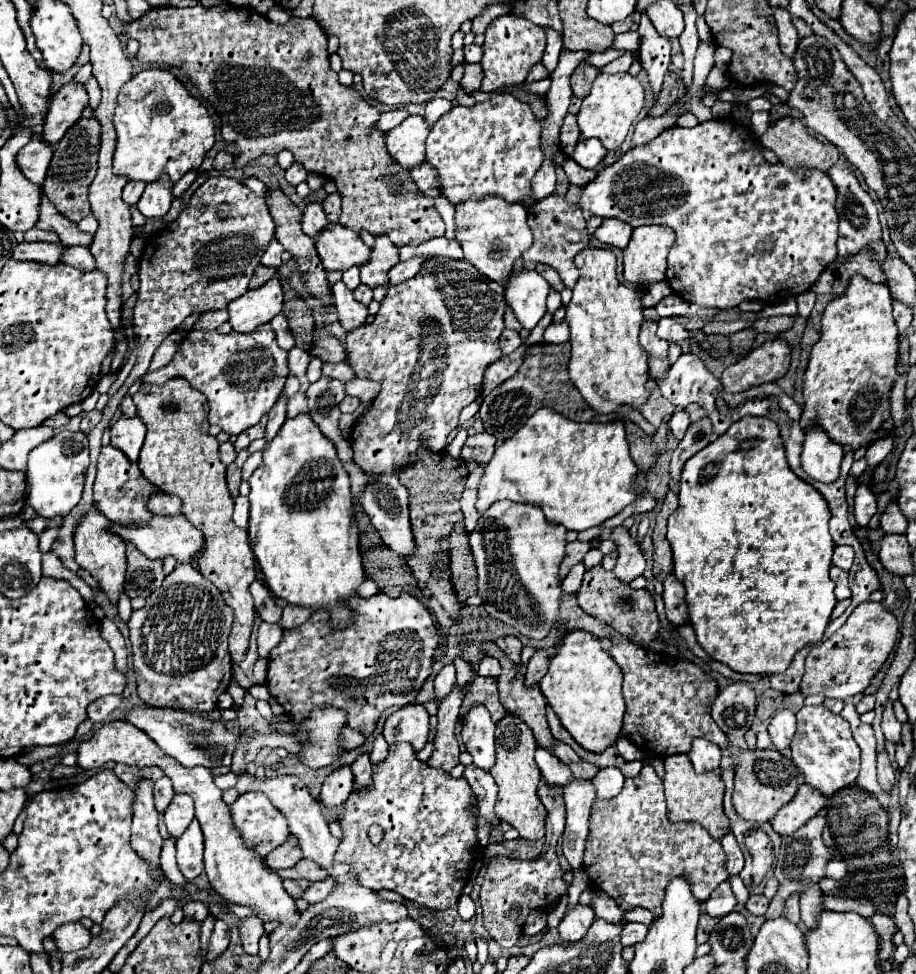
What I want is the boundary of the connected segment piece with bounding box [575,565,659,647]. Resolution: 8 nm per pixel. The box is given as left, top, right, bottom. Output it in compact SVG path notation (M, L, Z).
M601 565L587 569L585 575L583 575L583 583L581 583L579 591L575 593L575 597L577 597L579 607L585 613L605 621L613 631L621 633L627 639L633 639L637 645L649 647L649 643L657 639L659 625L657 625L653 595L647 589L633 591L631 585L617 579L613 571L605 571Z

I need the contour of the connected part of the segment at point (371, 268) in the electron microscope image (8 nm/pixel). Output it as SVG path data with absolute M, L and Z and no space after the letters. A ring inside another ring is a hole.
M375 235L371 259L359 267L361 269L361 281L369 287L385 285L387 283L387 271L397 263L399 263L397 247L389 241L387 235Z

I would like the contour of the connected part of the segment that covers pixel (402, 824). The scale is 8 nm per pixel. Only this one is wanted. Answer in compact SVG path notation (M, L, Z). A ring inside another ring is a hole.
M409 743L389 745L385 761L373 765L371 785L361 787L359 791L351 791L343 803L339 825L343 837L339 841L335 861L347 863L349 875L357 879L357 883L369 889L395 891L405 899L435 911L445 911L459 901L461 891L471 877L471 861L479 851L475 795L467 779L453 779L447 771L419 761L417 751ZM371 825L383 827L383 839L377 845L373 845L367 835Z

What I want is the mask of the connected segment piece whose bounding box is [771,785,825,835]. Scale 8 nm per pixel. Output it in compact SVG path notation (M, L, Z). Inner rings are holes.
M801 785L795 797L787 803L787 807L781 807L781 811L777 811L771 825L779 835L791 835L823 807L825 807L825 797L815 787Z

